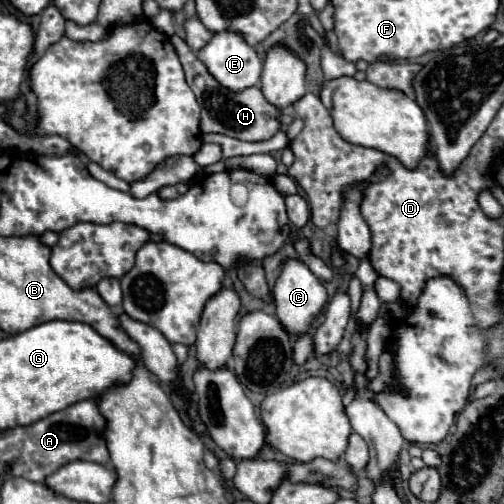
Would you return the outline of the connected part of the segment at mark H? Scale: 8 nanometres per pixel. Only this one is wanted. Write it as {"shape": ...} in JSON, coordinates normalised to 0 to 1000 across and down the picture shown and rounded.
{"shape":[[[343,69],[339,85],[359,117],[371,165],[391,188],[391,200],[399,204],[399,260],[403,264],[442,264],[442,268],[482,276],[482,280],[526,280],[526,276],[538,276],[554,260],[554,236],[550,236],[554,216],[546,216],[546,208],[526,200],[514,173],[494,173],[478,185],[462,185],[438,173],[411,145],[407,129],[387,113],[387,101],[355,69]]]}

